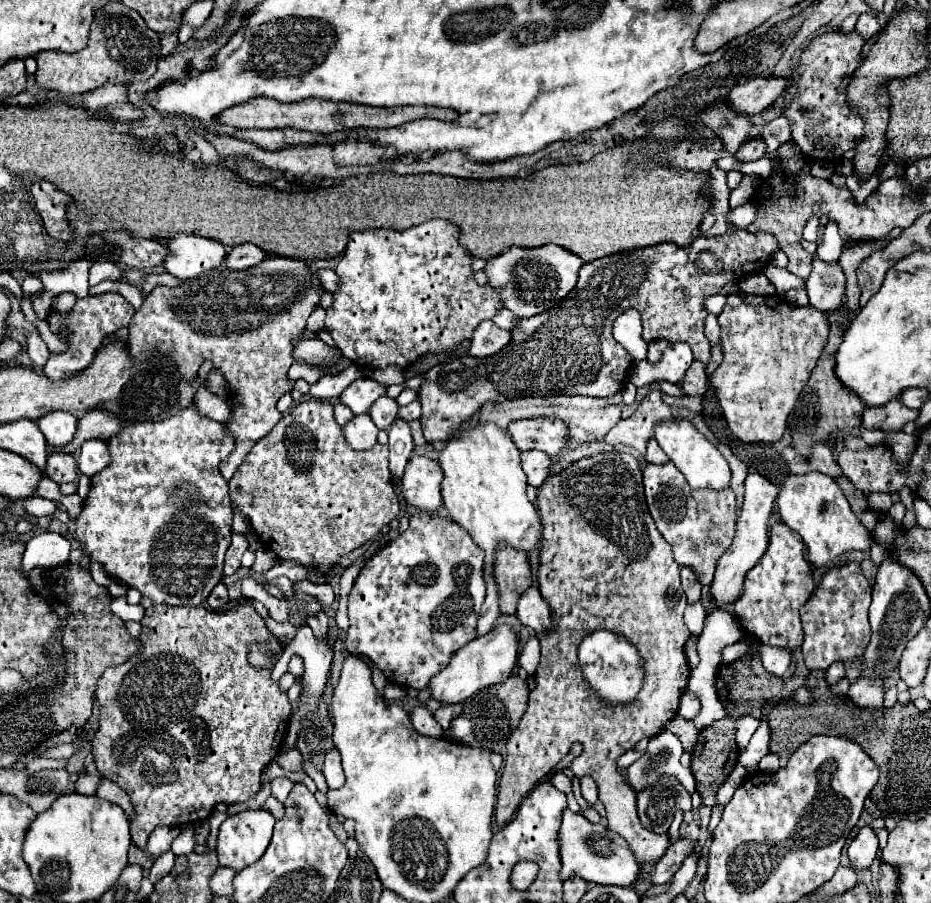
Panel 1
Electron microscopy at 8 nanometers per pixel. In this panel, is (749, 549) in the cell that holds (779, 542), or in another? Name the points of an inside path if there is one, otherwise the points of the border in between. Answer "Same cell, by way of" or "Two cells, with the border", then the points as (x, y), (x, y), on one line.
Two cells, with the border (735, 602), (741, 595), (746, 573), (760, 561), (768, 548), (769, 529)

